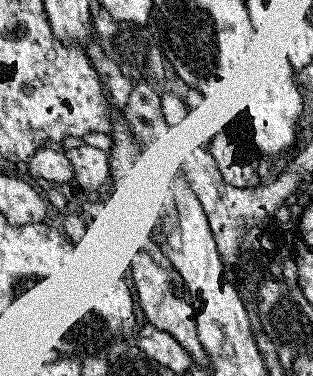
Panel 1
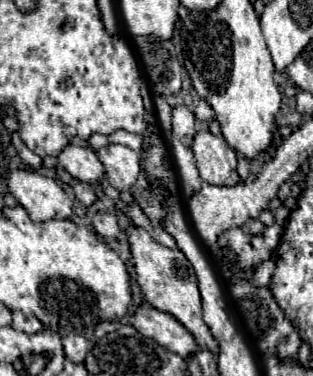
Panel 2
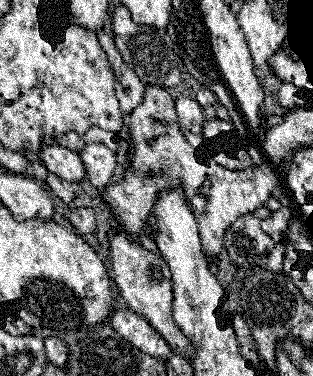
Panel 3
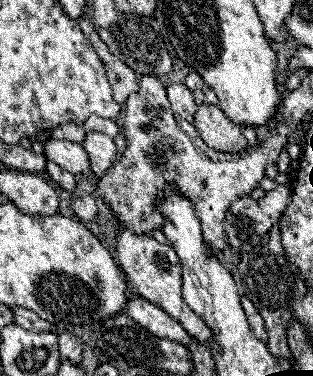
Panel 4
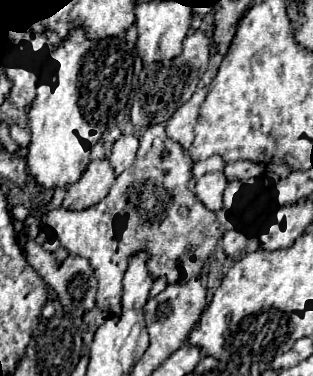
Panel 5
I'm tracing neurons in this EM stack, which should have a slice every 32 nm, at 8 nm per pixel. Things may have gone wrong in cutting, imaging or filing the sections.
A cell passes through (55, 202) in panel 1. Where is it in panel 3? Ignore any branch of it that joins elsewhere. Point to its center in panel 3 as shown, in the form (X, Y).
(66, 190)

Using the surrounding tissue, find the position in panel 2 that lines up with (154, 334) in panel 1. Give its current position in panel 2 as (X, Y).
(153, 313)

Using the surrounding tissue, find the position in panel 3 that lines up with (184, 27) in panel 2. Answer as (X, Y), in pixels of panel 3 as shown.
(177, 17)

